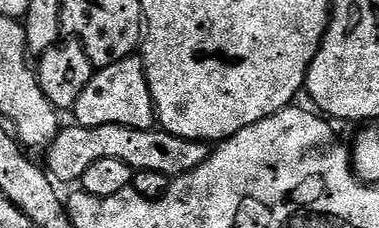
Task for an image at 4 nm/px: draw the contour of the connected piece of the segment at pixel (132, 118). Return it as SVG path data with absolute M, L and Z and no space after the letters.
M132 56L112 66L96 69L85 92L81 92L81 100L77 100L73 117L75 117L74 121L81 126L121 124L129 128L152 129L156 125L157 115L142 57Z

